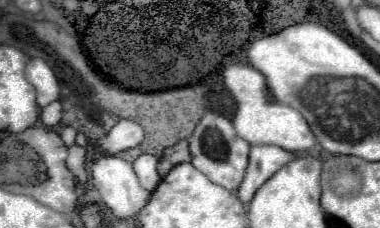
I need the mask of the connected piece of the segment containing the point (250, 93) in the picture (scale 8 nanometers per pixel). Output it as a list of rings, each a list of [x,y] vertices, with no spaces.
[[[231,63],[223,71],[223,81],[227,91],[233,95],[237,103],[237,111],[233,117],[233,127],[237,129],[237,135],[241,135],[245,141],[251,145],[261,145],[261,143],[273,143],[279,145],[287,151],[309,151],[317,139],[313,131],[309,129],[305,117],[301,115],[299,109],[275,103],[267,91],[265,77],[259,71],[253,71],[249,63]]]

